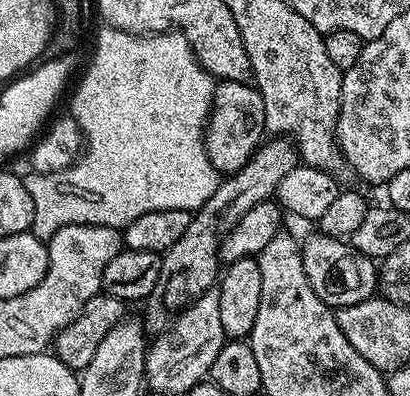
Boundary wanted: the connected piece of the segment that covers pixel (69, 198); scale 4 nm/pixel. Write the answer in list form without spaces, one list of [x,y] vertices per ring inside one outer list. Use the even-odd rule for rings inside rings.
[[[104,26],[101,29],[96,36],[96,49],[92,52],[92,61],[89,62],[88,69],[85,70],[84,77],[81,78],[80,85],[77,86],[76,93],[72,96],[70,116],[76,120],[81,131],[86,134],[86,147],[82,155],[66,169],[52,173],[28,174],[23,177],[26,190],[30,190],[30,198],[34,198],[34,222],[30,231],[39,240],[45,242],[55,232],[62,230],[62,226],[71,224],[101,224],[122,230],[127,224],[134,222],[134,218],[142,218],[142,214],[150,214],[158,210],[186,210],[193,213],[208,201],[210,194],[214,194],[214,190],[218,190],[222,179],[221,172],[210,162],[204,145],[204,128],[208,124],[208,113],[212,110],[214,77],[196,61],[196,55],[192,53],[192,47],[188,45],[183,32],[169,30],[155,34],[137,34],[124,32],[120,28],[111,26]]]

